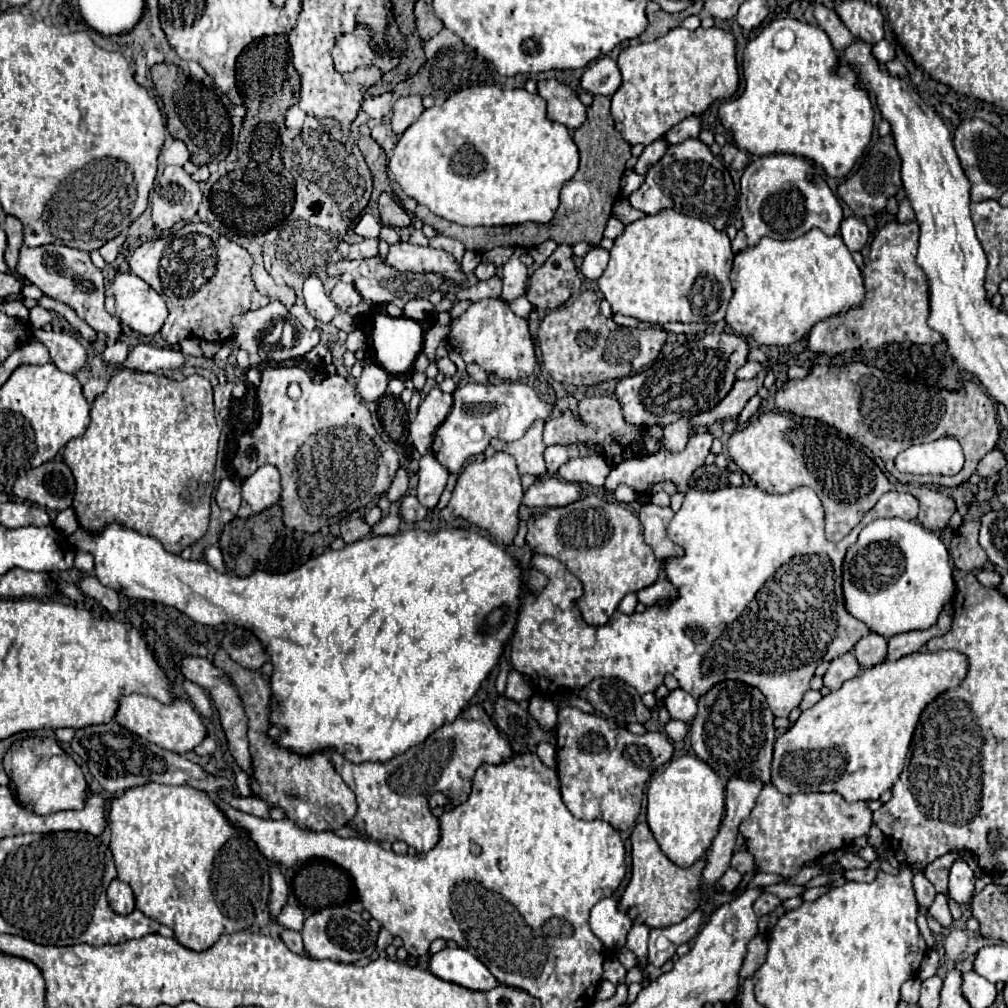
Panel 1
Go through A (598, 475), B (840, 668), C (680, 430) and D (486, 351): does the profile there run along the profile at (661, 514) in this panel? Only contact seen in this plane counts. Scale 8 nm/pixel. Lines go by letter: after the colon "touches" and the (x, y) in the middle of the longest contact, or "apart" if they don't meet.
A: apart
B: apart
C: apart
D: apart

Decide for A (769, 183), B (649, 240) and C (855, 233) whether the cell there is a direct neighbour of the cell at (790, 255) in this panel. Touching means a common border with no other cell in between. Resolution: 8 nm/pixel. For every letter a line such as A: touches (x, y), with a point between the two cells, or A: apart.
A: touches (795, 237)
B: touches (732, 285)
C: touches (845, 243)

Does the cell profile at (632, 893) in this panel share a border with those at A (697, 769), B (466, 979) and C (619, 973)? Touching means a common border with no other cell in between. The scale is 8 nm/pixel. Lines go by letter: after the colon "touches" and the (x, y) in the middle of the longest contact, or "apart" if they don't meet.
A: touches (664, 853)
B: apart
C: apart

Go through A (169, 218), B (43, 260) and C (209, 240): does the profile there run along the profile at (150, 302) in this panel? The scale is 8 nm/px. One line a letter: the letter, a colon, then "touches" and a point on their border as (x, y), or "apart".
A: apart
B: touches (119, 320)
C: touches (154, 291)

